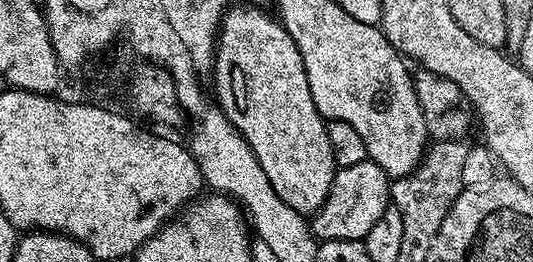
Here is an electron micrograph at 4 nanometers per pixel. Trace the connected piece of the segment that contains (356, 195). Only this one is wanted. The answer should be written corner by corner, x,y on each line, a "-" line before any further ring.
366,159
363,163
355,163
355,167
337,169
323,207
312,214
313,236
321,241
364,241
367,231
375,227
379,215
390,205
391,179
374,161

